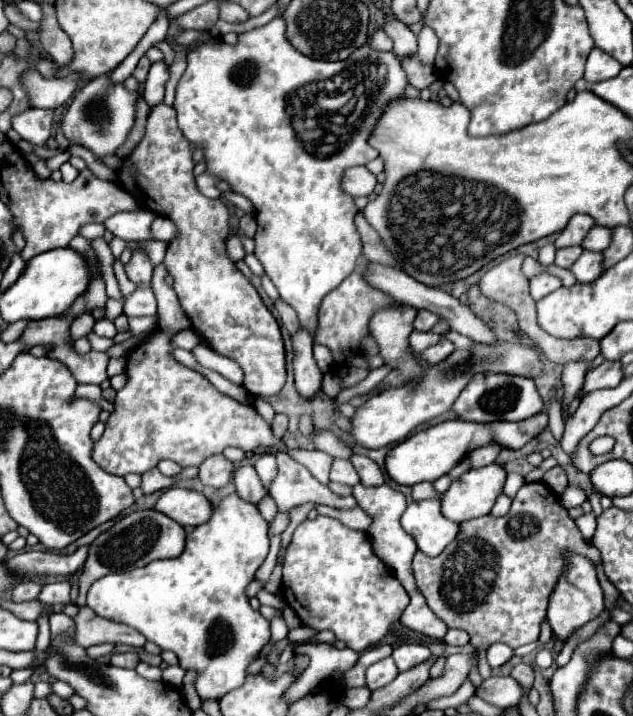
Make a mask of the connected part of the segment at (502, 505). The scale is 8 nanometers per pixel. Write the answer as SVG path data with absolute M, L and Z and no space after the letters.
M500 494L490 514L494 514L494 516L504 516L504 514L510 510L510 504L512 504L512 500L510 500L506 494Z

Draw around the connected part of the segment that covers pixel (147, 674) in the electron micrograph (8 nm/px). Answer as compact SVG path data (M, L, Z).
M140 662L136 666L136 672L142 676L142 678L148 678L148 680L160 680L162 678L162 670L160 668L154 668L154 666L148 666L144 662Z

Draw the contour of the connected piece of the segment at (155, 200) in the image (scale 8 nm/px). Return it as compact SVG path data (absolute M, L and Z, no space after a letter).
M166 104L150 108L146 134L128 158L122 160L116 180L142 208L174 222L178 234L168 244L164 264L174 278L174 292L186 312L192 330L220 356L232 358L244 372L244 388L250 396L274 396L286 384L286 362L280 326L264 306L250 280L226 254L230 234L230 210L222 200L206 198L194 178L192 144L180 132L174 110Z

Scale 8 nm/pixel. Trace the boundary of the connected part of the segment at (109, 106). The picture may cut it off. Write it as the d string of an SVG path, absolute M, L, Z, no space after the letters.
M98 76L90 80L72 100L64 120L62 132L70 140L70 144L80 144L92 150L98 158L114 154L114 150L126 140L134 124L134 104L136 92L128 92L122 84L112 84L108 76Z

